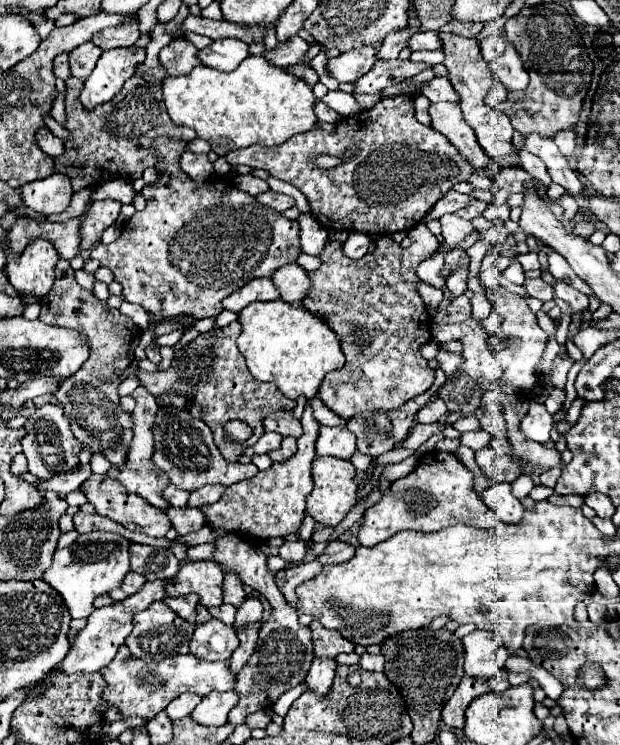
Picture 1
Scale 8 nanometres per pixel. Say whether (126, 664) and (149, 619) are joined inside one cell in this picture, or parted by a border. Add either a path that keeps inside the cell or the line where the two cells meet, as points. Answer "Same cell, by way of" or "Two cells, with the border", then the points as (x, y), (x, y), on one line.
Two cells, with the border (125, 644), (131, 650), (133, 657), (144, 660), (156, 661), (174, 657), (175, 655), (190, 654)

